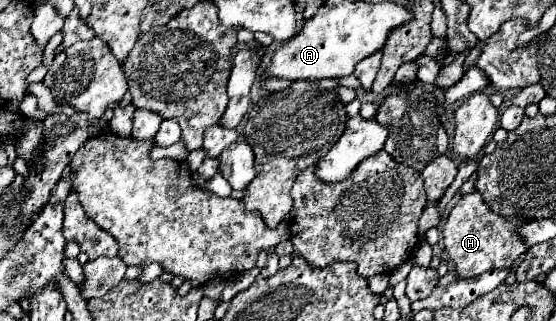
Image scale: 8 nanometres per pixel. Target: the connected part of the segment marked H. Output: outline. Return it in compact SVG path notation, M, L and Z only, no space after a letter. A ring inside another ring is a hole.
M477 190L463 194L459 202L451 208L443 226L445 252L449 254L449 260L453 262L459 278L473 278L495 268L511 268L511 264L527 252L527 246L517 232L523 222L527 220L519 216L503 218L501 214L495 214Z

